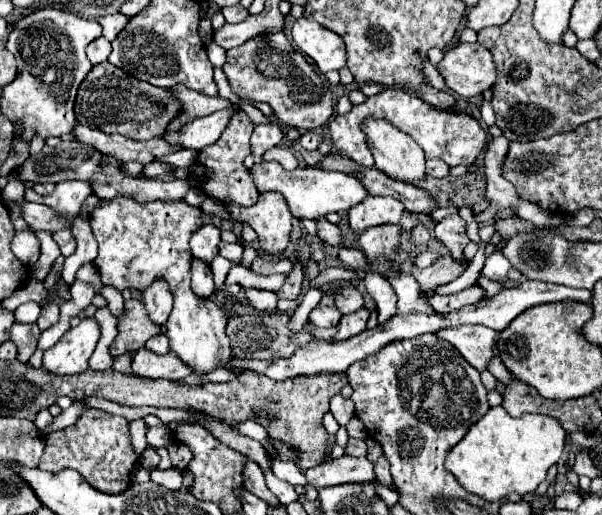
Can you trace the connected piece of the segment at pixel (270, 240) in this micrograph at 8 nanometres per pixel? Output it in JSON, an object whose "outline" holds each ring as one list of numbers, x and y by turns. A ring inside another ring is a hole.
{"outline":[[279,192,259,194,257,204,251,208,227,206,227,210,233,220,245,220,257,232,261,250,265,250,267,254,281,254,287,248,293,216]]}

